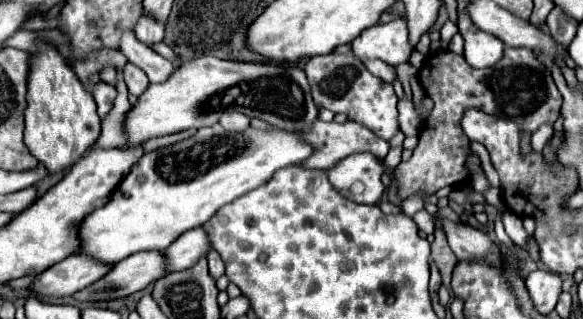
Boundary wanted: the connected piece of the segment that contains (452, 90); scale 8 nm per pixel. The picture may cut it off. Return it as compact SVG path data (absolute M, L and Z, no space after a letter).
M506 48L502 60L498 60L490 68L472 68L464 60L450 50L432 54L424 68L420 70L420 80L426 94L434 100L434 108L420 132L420 142L408 162L400 162L394 170L394 182L398 188L398 198L406 200L408 196L434 194L444 186L456 186L470 178L470 170L466 168L466 160L472 154L470 140L464 134L460 120L466 110L476 108L494 116L504 116L514 120L520 130L520 152L522 156L532 152L530 136L542 124L554 124L560 116L562 96L550 76L550 72L534 60L532 50L528 48Z

